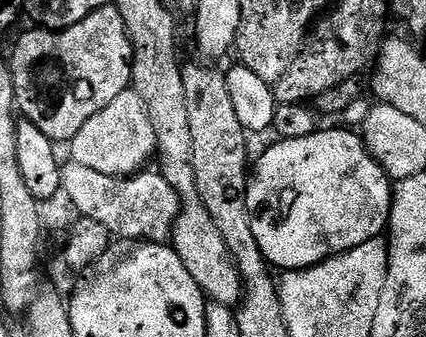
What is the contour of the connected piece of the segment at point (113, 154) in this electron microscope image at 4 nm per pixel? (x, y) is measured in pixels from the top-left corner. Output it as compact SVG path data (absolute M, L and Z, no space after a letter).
M128 88L104 111L92 115L80 131L68 143L69 156L76 163L84 163L84 167L92 167L92 171L100 171L100 175L113 177L133 177L134 174L143 172L146 165L158 152L156 131L152 127L152 119L148 119L148 111L144 99L135 93L133 88Z

